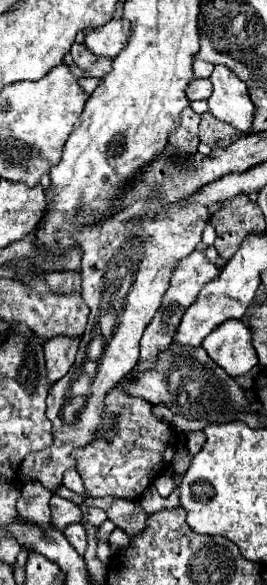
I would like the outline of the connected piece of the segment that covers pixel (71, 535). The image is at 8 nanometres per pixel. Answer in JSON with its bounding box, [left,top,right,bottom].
[64,524,88,556]

